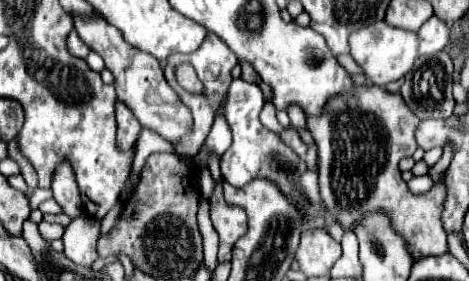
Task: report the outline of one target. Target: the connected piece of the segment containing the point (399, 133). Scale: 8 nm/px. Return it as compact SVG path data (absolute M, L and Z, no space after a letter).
M361 86L351 94L343 94L339 98L331 98L325 112L319 118L309 118L309 132L315 138L319 148L319 184L321 184L321 202L325 206L325 220L337 222L345 230L355 230L355 226L373 212L385 212L393 232L403 236L407 250L413 260L421 260L427 256L441 256L449 252L447 234L439 222L439 210L443 208L446 189L443 183L435 184L421 196L409 192L405 180L401 178L399 160L405 156L413 156L417 142L415 130L419 126L419 118L411 114L409 106L403 102L401 94L391 94L379 86Z

